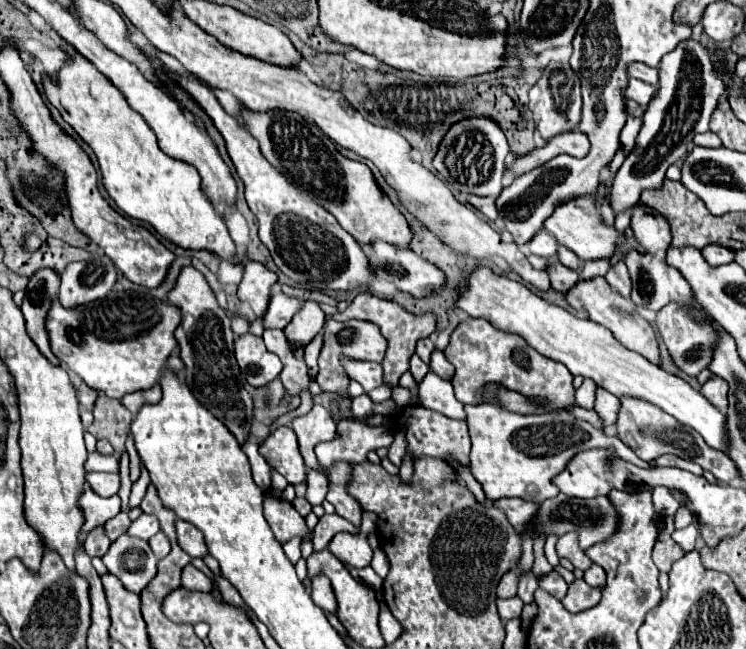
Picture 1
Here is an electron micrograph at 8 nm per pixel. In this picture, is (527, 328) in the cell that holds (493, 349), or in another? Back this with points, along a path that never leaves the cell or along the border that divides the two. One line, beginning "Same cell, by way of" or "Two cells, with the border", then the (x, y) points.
Two cells, with the border (466, 316), (486, 319), (500, 330), (519, 334), (542, 356), (564, 364), (574, 375)

